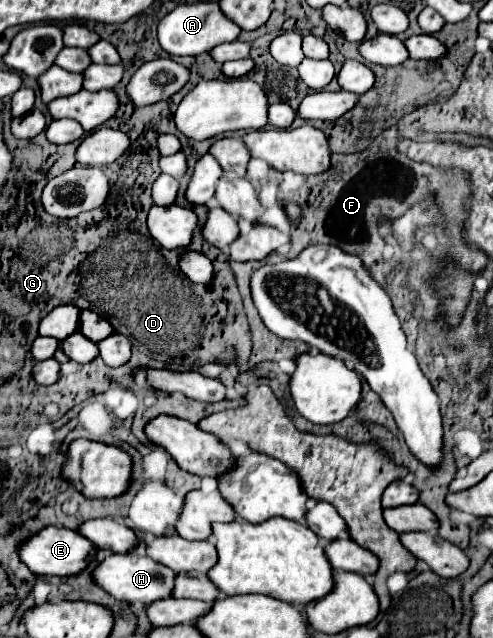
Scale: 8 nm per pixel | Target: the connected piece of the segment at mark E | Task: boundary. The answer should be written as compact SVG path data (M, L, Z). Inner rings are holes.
M46 527L42 529L38 535L30 537L26 543L20 545L18 549L22 561L28 565L28 569L32 573L36 573L38 577L48 577L48 575L56 575L56 577L70 577L70 575L80 575L90 559L96 555L96 547L90 545L90 541L80 535L78 531L72 529L58 529L58 527Z

